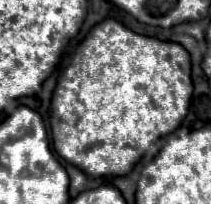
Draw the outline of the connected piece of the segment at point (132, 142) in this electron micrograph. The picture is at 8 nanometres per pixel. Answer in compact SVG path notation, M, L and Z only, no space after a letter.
M106 18L76 46L72 62L60 76L52 96L50 128L58 156L92 178L124 176L160 136L174 132L188 114L192 96L190 54L176 42L136 34L122 22Z

